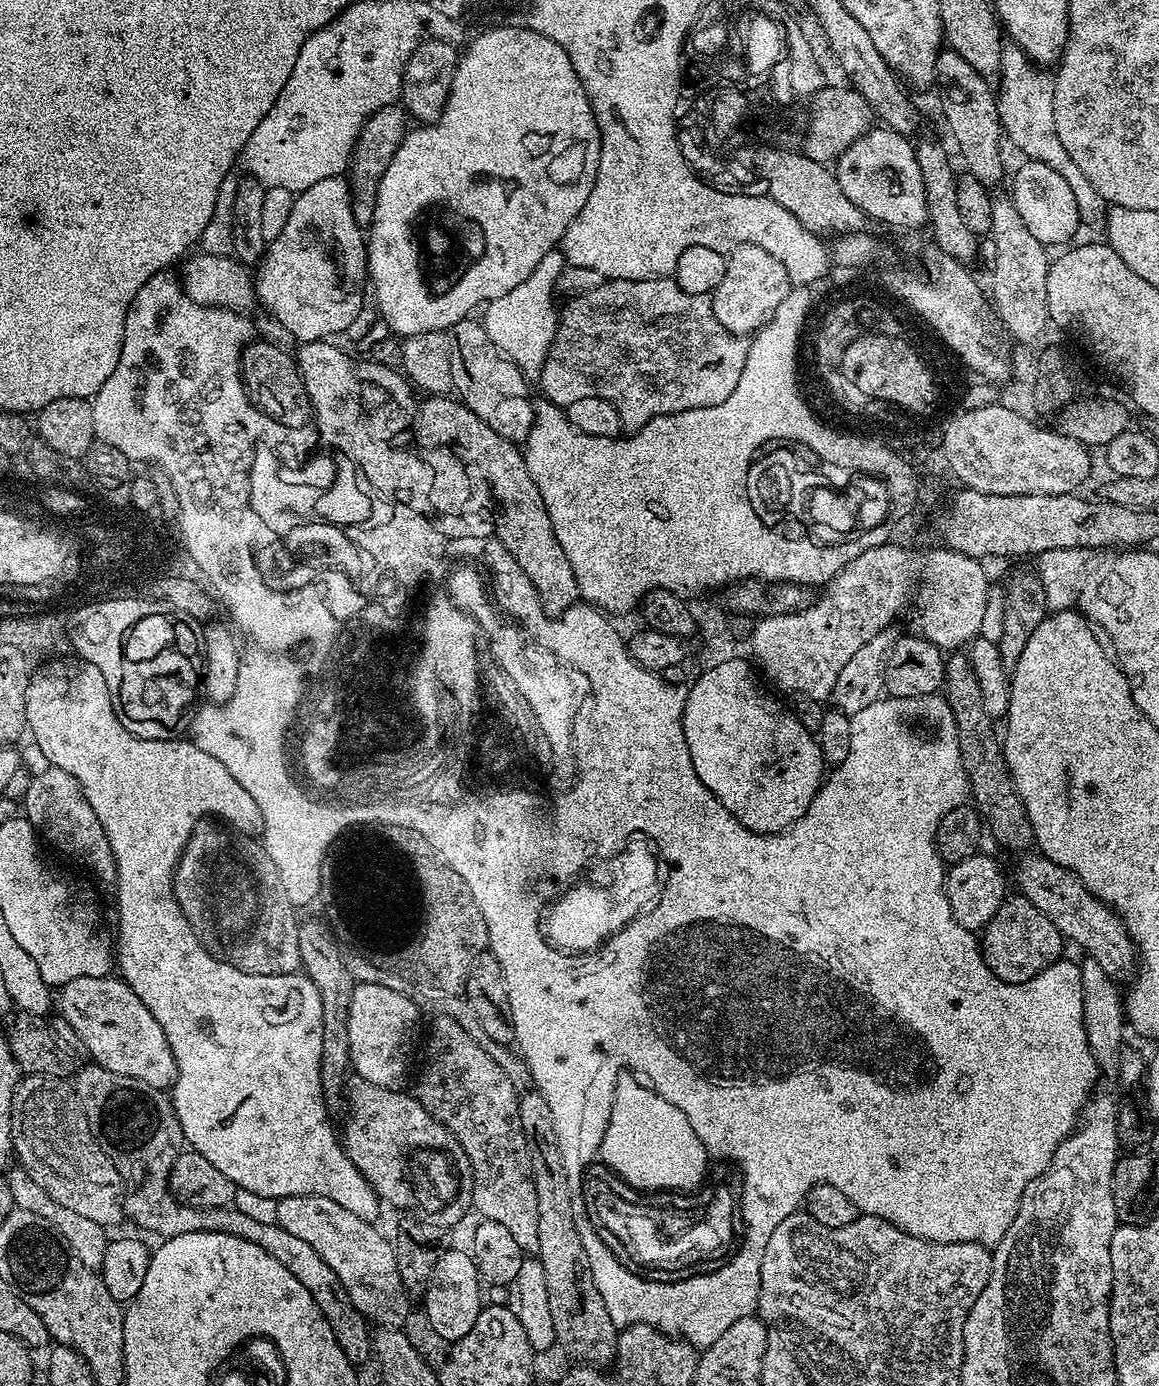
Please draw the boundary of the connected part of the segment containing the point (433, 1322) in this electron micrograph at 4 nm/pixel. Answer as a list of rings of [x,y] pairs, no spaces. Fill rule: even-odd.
[[[456,1248],[439,1253],[422,1299],[424,1312],[428,1315],[428,1324],[442,1339],[455,1342],[470,1334],[474,1322],[478,1322],[482,1307],[482,1281],[471,1255],[467,1251],[459,1252]]]

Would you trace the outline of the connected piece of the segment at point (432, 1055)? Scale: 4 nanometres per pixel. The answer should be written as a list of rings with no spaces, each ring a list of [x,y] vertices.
[[[455,1015],[437,1016],[432,1020],[414,1095],[435,1120],[456,1135],[462,1150],[466,1150],[472,1167],[472,1208],[480,1211],[483,1219],[506,1226],[525,1254],[535,1254],[538,1250],[538,1194],[534,1194],[526,1134],[522,1134],[522,1122],[518,1118],[520,1096],[503,1066],[457,1020]]]

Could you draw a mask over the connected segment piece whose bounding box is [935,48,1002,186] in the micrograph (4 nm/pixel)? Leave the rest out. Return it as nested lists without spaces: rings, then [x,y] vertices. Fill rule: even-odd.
[[[951,48],[940,52],[935,77],[939,83],[942,81],[953,87],[941,92],[940,104],[946,124],[960,148],[967,173],[983,181],[986,186],[993,186],[992,184],[999,180],[1002,168],[996,162],[990,163],[991,156],[996,152],[999,116],[992,101],[992,94],[988,92],[989,83]]]

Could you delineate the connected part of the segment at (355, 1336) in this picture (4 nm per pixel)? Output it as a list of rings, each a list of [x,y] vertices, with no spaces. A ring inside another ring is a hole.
[[[88,1062],[88,1065],[83,1068],[84,1065],[75,1073],[74,1079],[76,1081],[71,1081],[70,1088],[75,1095],[77,1104],[84,1112],[86,1122],[92,1127],[93,1132],[99,1134],[96,1138],[98,1146],[110,1157],[118,1170],[122,1185],[123,1215],[127,1219],[129,1216],[138,1227],[145,1228],[146,1231],[160,1236],[156,1238],[181,1236],[191,1232],[225,1232],[228,1236],[246,1238],[250,1242],[254,1242],[254,1246],[262,1246],[262,1250],[266,1250],[266,1254],[278,1258],[278,1262],[282,1262],[282,1266],[286,1266],[286,1270],[290,1270],[290,1274],[294,1274],[294,1278],[298,1278],[298,1282],[302,1282],[302,1286],[306,1286],[306,1290],[310,1290],[314,1302],[330,1322],[330,1330],[334,1330],[334,1338],[338,1338],[338,1346],[342,1346],[346,1358],[352,1361],[353,1365],[360,1366],[360,1363],[367,1356],[370,1356],[374,1348],[374,1340],[370,1332],[368,1336],[369,1321],[365,1320],[363,1314],[350,1302],[346,1290],[338,1282],[338,1274],[334,1274],[334,1270],[330,1270],[330,1266],[326,1266],[326,1262],[322,1262],[322,1257],[314,1251],[314,1246],[302,1242],[302,1238],[290,1234],[290,1230],[282,1230],[280,1225],[275,1222],[267,1224],[264,1220],[255,1220],[250,1213],[243,1212],[242,1209],[236,1208],[237,1206],[191,1208],[185,1204],[180,1204],[173,1198],[171,1190],[168,1189],[170,1170],[185,1147],[182,1126],[178,1122],[171,1103],[164,1102],[164,1104],[156,1105],[156,1100],[152,1097],[155,1095],[141,1090],[136,1081],[114,1074],[95,1062]]]

